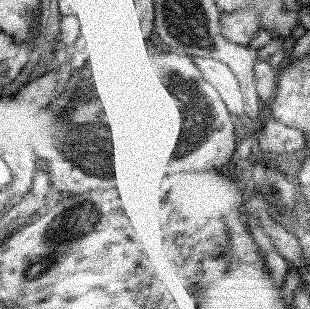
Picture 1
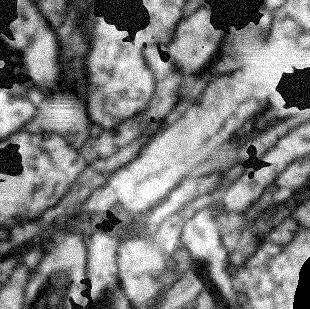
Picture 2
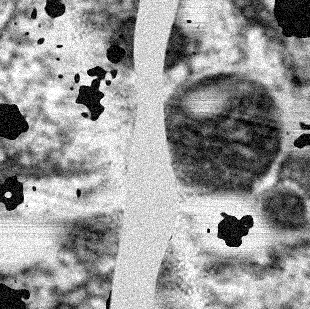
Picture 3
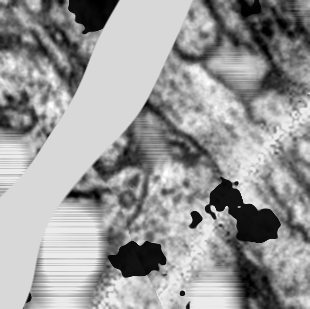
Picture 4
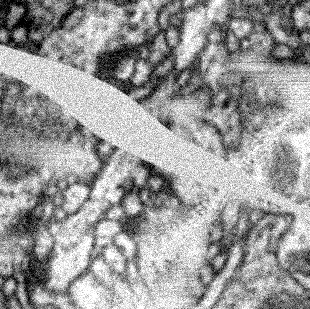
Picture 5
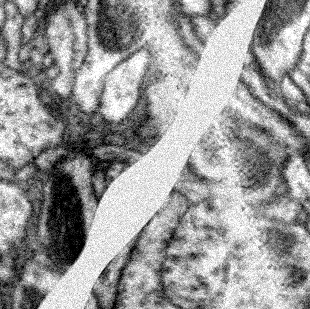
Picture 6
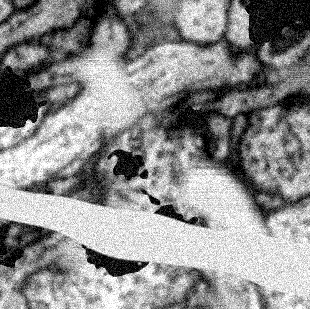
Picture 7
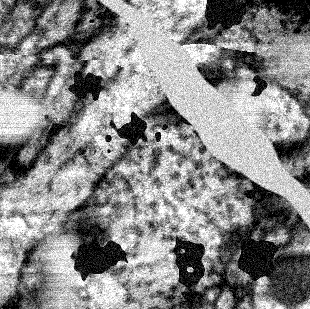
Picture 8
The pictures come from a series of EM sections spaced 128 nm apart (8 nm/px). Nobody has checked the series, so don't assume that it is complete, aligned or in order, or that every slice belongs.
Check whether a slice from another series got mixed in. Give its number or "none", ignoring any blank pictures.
5

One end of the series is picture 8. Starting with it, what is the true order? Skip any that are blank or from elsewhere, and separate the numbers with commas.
8, 4, 7, 2, 6, 1, 3

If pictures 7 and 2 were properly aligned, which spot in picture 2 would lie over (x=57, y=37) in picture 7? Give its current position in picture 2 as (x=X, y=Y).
(x=248, y=204)

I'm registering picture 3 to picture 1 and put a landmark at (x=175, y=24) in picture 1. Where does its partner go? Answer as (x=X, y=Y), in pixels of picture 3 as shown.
(x=283, y=206)

